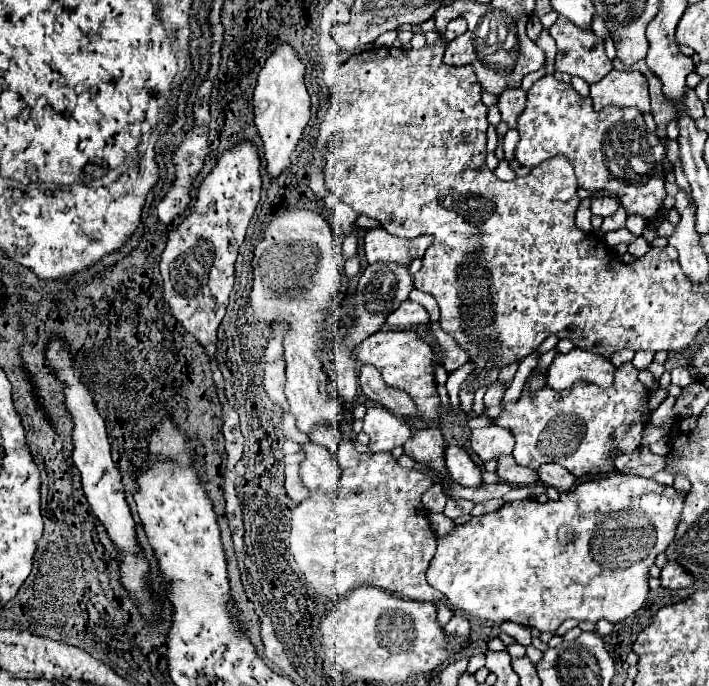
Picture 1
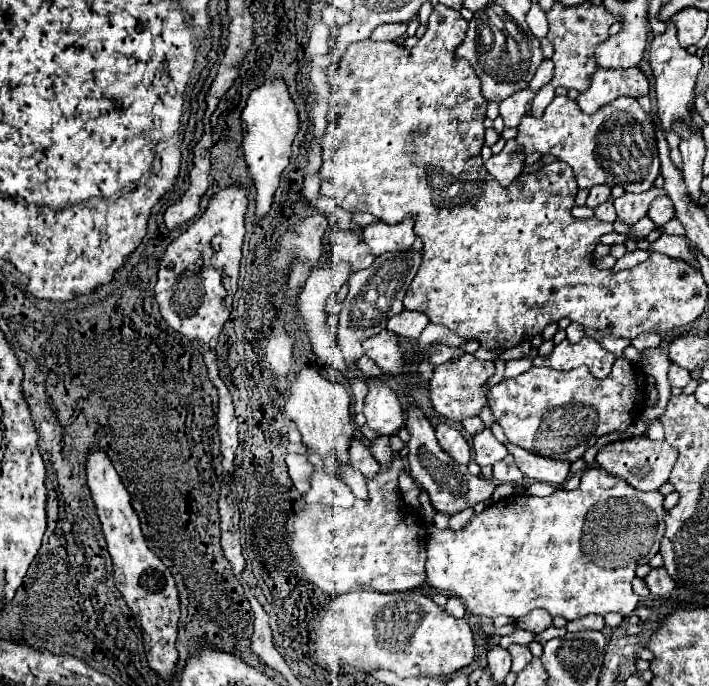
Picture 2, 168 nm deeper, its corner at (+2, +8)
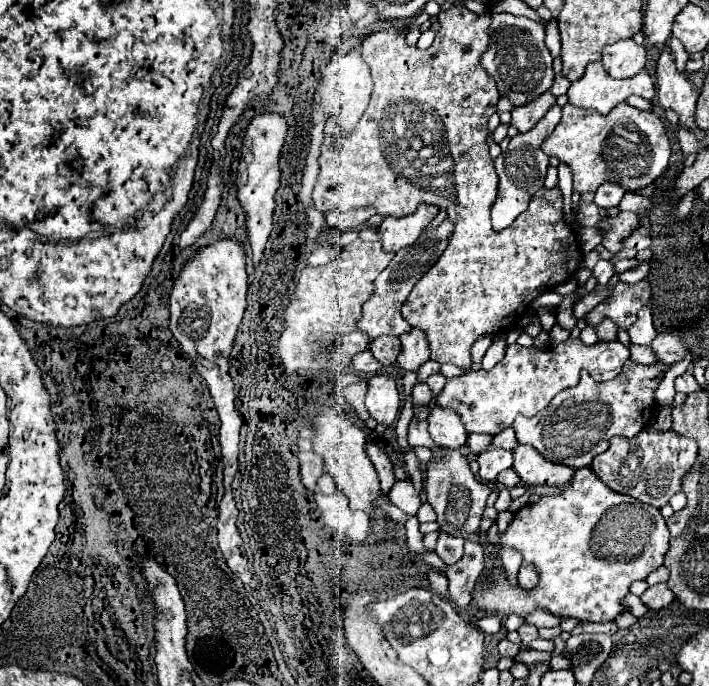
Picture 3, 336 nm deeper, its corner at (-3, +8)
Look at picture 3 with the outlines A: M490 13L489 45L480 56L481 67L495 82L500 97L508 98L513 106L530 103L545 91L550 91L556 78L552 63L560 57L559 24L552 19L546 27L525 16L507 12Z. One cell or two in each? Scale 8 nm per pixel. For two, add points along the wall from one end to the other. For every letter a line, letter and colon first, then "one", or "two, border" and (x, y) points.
A: two, border (545, 27), (544, 46), (553, 59)

